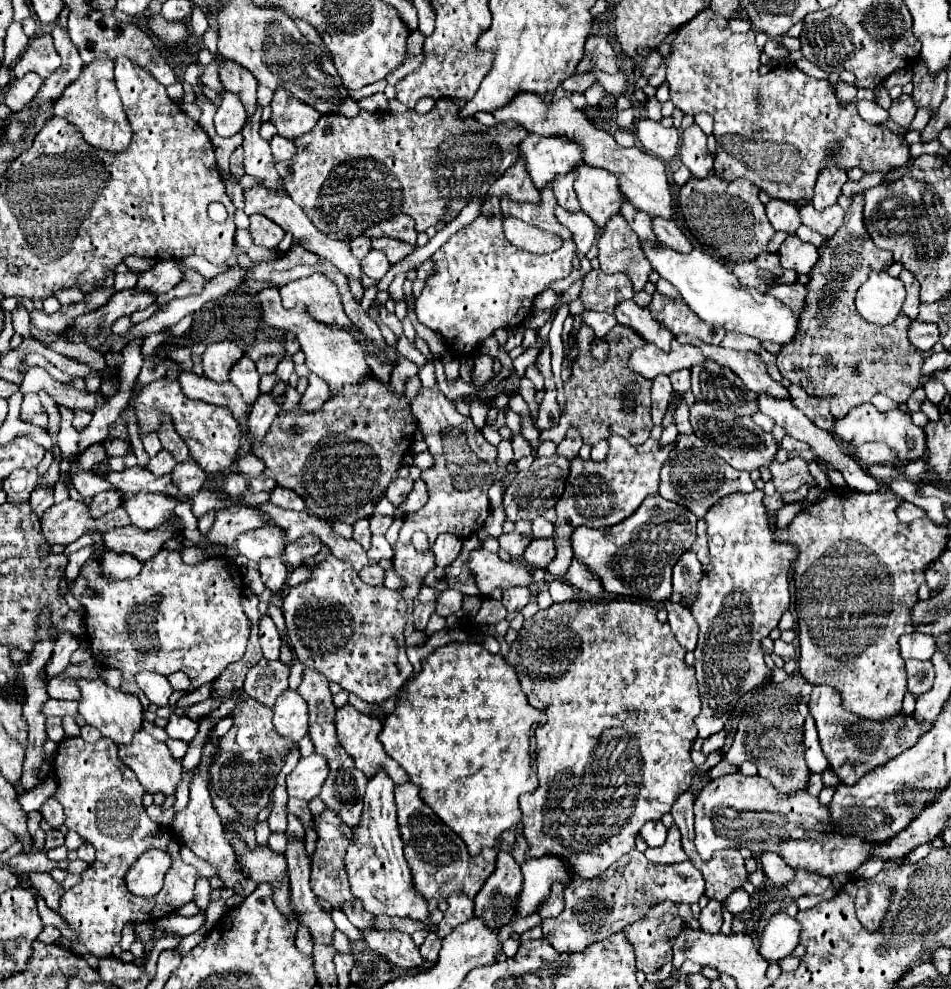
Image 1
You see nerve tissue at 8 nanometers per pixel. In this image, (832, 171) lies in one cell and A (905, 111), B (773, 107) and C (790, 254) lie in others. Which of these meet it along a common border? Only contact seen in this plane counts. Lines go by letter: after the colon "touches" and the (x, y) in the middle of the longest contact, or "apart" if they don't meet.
A: apart
B: touches (820, 170)
C: apart

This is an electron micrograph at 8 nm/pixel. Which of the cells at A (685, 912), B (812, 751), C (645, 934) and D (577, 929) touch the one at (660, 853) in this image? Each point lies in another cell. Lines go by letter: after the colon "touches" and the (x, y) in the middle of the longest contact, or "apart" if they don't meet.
A: apart
B: apart
C: apart
D: touches (662, 864)

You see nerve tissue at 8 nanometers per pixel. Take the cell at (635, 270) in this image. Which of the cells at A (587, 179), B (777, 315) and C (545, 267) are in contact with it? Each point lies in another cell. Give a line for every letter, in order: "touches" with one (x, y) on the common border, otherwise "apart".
A: touches (607, 219)
B: touches (645, 257)
C: apart

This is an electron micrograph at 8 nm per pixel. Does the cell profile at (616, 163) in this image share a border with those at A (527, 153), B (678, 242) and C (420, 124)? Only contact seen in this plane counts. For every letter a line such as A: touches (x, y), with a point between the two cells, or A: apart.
A: touches (562, 137)
B: touches (661, 217)
C: touches (517, 122)

